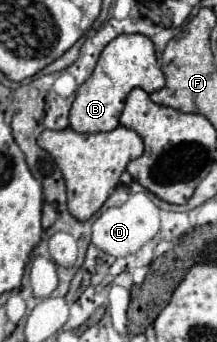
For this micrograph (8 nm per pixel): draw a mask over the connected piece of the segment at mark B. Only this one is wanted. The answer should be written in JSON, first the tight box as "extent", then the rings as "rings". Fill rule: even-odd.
{"extent":[69,35,165,133],"rings":[[[119,35],[115,37],[99,55],[97,67],[91,77],[79,85],[75,101],[69,113],[69,127],[79,133],[99,133],[113,131],[119,125],[119,115],[123,111],[125,99],[131,89],[141,87],[147,93],[153,93],[165,85],[163,71],[157,67],[155,47],[149,37],[143,35]]]}

